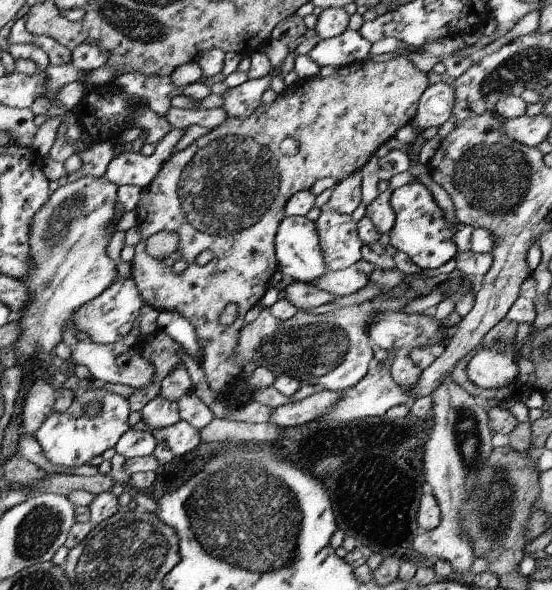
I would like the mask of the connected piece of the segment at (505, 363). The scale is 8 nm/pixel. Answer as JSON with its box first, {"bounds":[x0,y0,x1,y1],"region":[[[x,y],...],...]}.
{"bounds":[467,345,519,389],"region":[[[513,345],[505,349],[481,349],[468,362],[467,379],[484,389],[513,386],[519,369],[514,363]]]}

